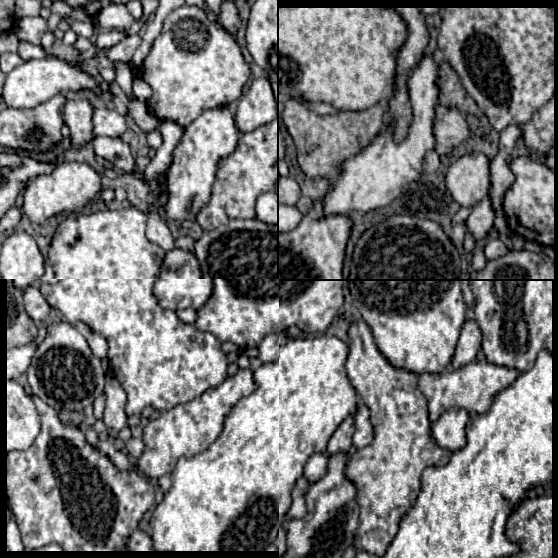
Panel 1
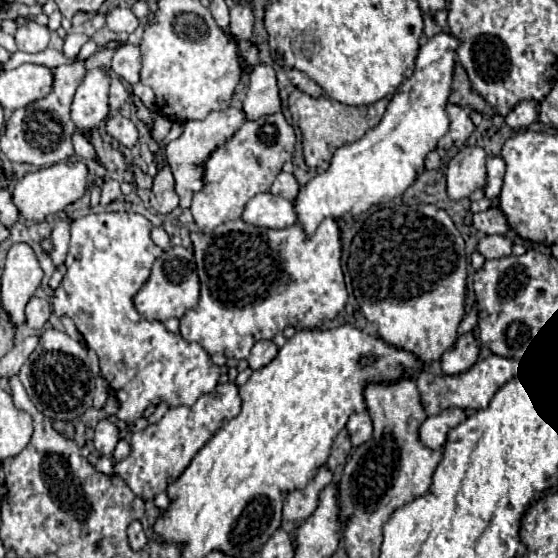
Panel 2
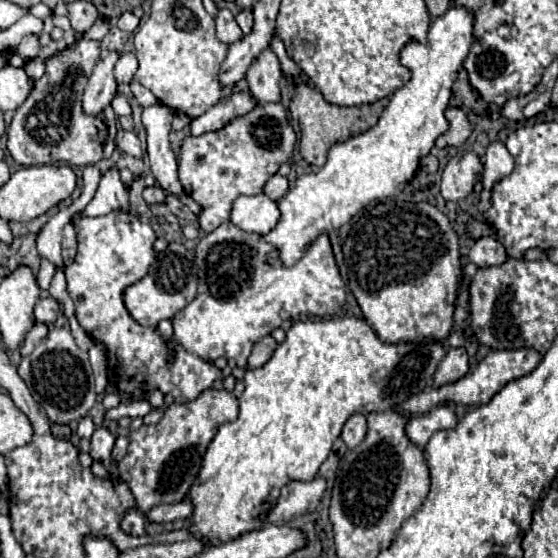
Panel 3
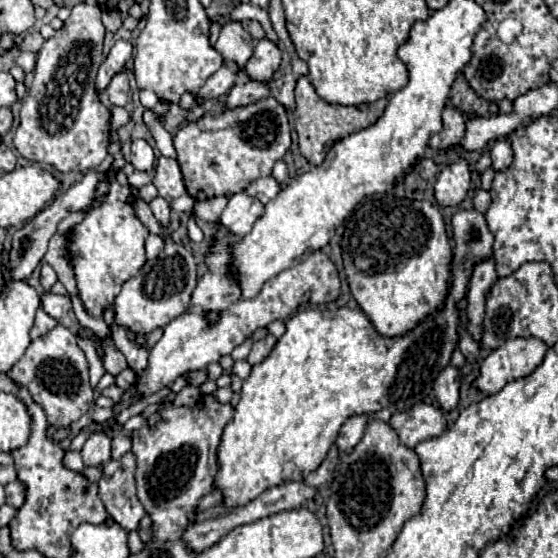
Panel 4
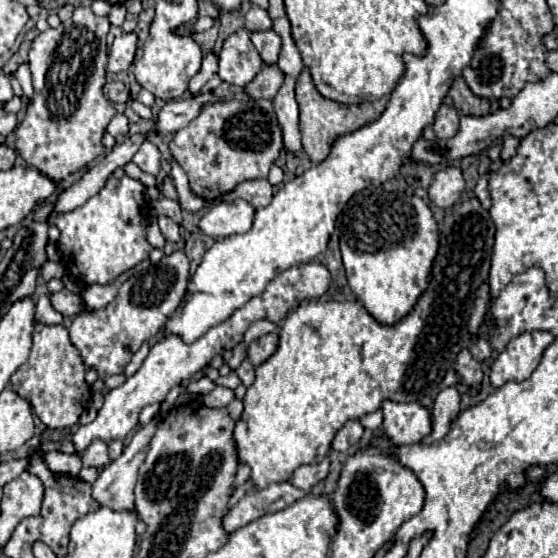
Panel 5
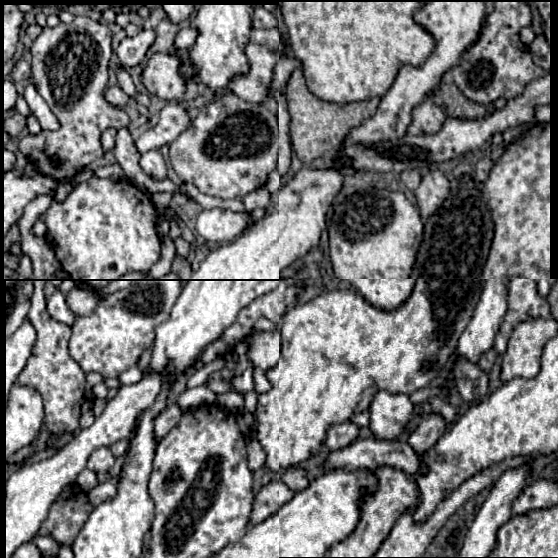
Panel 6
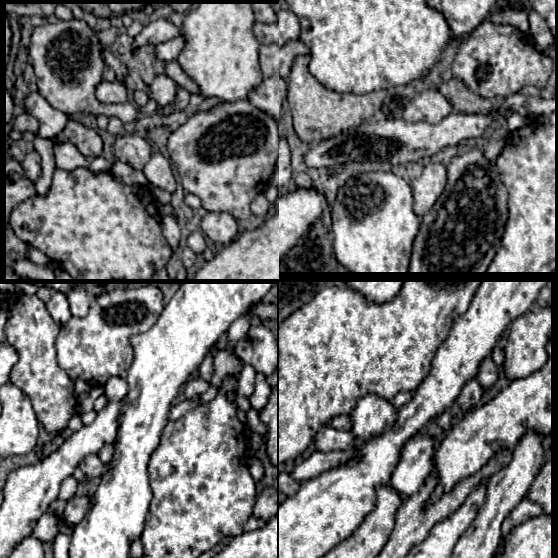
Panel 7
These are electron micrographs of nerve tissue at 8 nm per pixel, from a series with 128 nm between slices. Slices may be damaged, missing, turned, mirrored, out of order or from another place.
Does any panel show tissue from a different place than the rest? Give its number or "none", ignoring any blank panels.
none

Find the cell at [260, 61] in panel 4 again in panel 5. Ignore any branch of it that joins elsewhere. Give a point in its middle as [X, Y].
[269, 44]

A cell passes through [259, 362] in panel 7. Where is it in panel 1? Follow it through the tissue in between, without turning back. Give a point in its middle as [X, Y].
[272, 348]

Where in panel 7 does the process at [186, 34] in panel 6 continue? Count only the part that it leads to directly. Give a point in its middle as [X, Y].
[168, 51]

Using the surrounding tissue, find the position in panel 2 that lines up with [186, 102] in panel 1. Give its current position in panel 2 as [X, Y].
[188, 103]

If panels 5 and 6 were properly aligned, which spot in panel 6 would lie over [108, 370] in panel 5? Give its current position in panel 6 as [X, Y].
[113, 371]

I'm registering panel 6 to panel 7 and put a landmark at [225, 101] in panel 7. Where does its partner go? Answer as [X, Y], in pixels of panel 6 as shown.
[223, 102]

